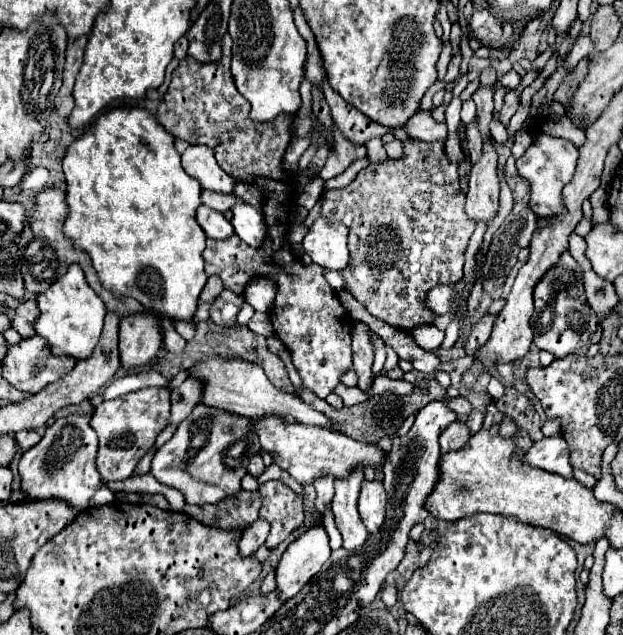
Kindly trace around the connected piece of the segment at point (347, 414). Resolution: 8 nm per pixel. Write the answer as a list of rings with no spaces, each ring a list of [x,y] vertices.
[[[422,379],[416,383],[416,389],[412,395],[394,395],[394,393],[382,393],[382,395],[372,395],[368,401],[360,403],[360,405],[354,405],[354,407],[330,407],[326,399],[318,399],[316,393],[312,393],[310,389],[304,389],[300,387],[300,397],[304,401],[308,401],[314,409],[326,413],[330,419],[334,419],[342,433],[346,433],[348,437],[354,437],[356,441],[364,441],[364,443],[378,443],[382,437],[386,435],[394,435],[400,427],[402,427],[402,421],[408,417],[408,415],[416,415],[424,405],[436,401],[436,399],[444,399],[446,397],[446,389],[436,381],[436,379]]]

